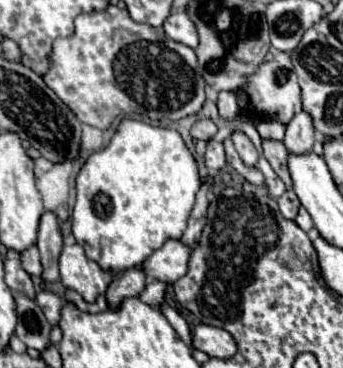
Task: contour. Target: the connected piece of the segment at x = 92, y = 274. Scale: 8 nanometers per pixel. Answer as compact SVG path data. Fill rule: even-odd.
M69 234L63 240L60 253L60 281L66 289L74 289L88 303L94 303L112 281L110 273L102 273L98 265L86 257L84 249Z

